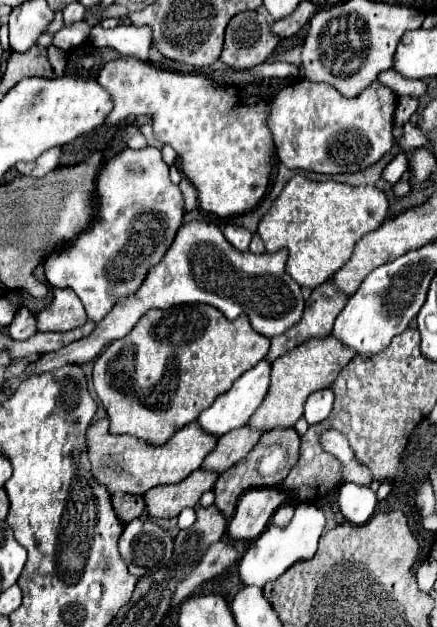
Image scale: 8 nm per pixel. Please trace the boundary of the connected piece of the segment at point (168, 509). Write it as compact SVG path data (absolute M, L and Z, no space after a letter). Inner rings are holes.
M196 470L188 478L172 486L156 486L148 490L142 498L146 500L146 514L150 518L174 518L184 508L198 504L206 490L214 488L218 474Z

